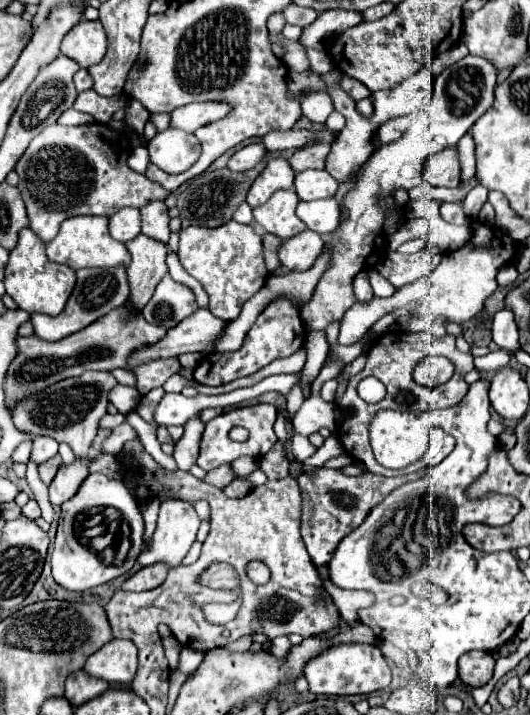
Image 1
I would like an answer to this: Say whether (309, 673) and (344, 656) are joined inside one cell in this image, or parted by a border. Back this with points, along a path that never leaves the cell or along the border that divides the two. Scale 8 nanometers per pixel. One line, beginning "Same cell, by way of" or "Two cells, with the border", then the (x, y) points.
Same cell, by way of (329, 673)

